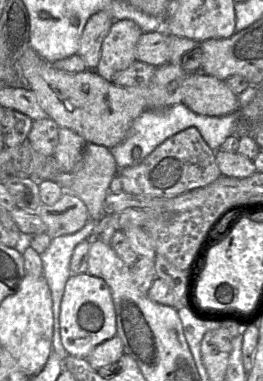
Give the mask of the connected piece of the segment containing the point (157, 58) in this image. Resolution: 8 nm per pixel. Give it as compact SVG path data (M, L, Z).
M163 30L143 33L137 43L136 60L155 67L169 63L168 33Z

